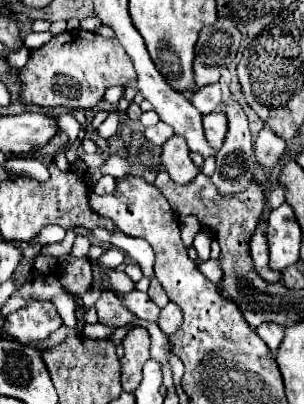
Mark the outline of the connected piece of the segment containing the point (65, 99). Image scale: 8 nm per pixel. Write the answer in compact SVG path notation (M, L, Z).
M74 30L54 36L42 48L30 50L28 62L18 72L22 84L20 102L30 106L66 106L66 108L92 108L96 106L104 90L110 86L130 86L136 80L130 56L120 48L116 38L104 38L96 32Z

